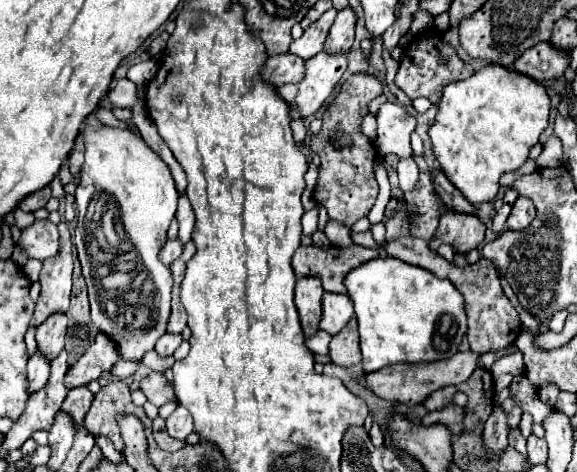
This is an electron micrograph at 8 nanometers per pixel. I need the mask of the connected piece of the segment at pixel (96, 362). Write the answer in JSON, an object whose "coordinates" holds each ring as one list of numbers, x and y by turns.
{"coordinates":[[97,334,89,350,67,370,67,376,65,376,67,388,71,390,77,386,85,386,93,380,99,380,103,374,109,372,109,368,117,360,119,360,117,346,111,340,107,340,105,334]]}

